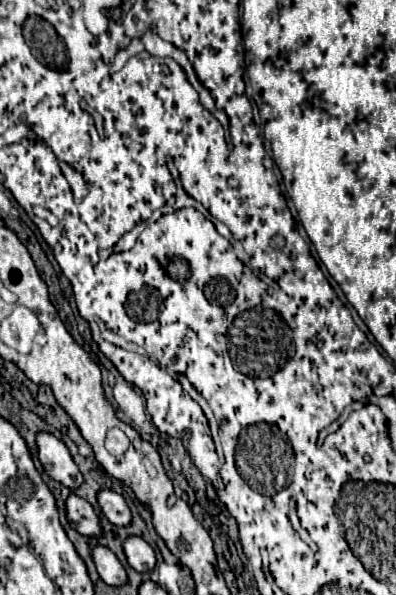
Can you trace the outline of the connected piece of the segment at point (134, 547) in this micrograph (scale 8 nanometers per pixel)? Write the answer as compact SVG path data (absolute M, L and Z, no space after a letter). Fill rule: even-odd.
M129 536L129 538L123 542L123 548L125 548L127 562L131 564L131 568L135 568L137 572L143 572L143 574L149 574L149 572L155 570L155 566L157 566L157 556L155 556L153 548L151 548L143 538Z

